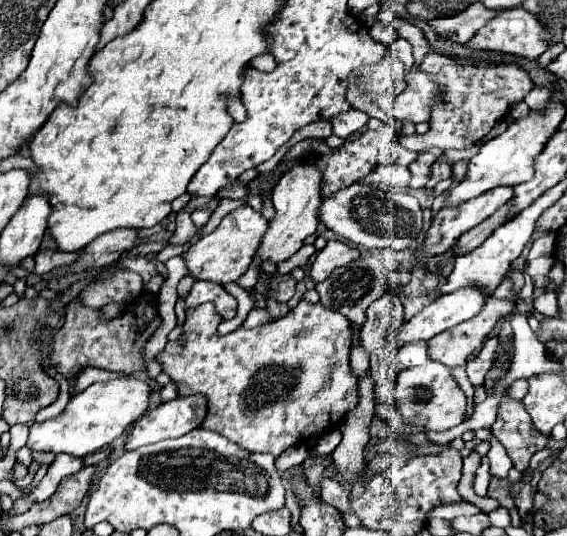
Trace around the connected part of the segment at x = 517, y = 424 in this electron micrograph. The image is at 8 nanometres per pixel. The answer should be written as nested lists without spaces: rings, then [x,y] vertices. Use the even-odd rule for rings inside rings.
[[[507,395],[501,397],[497,421],[491,431],[503,443],[507,455],[513,461],[513,467],[517,467],[519,471],[525,471],[529,467],[531,455],[541,451],[549,439],[535,429],[521,401],[511,401]]]

